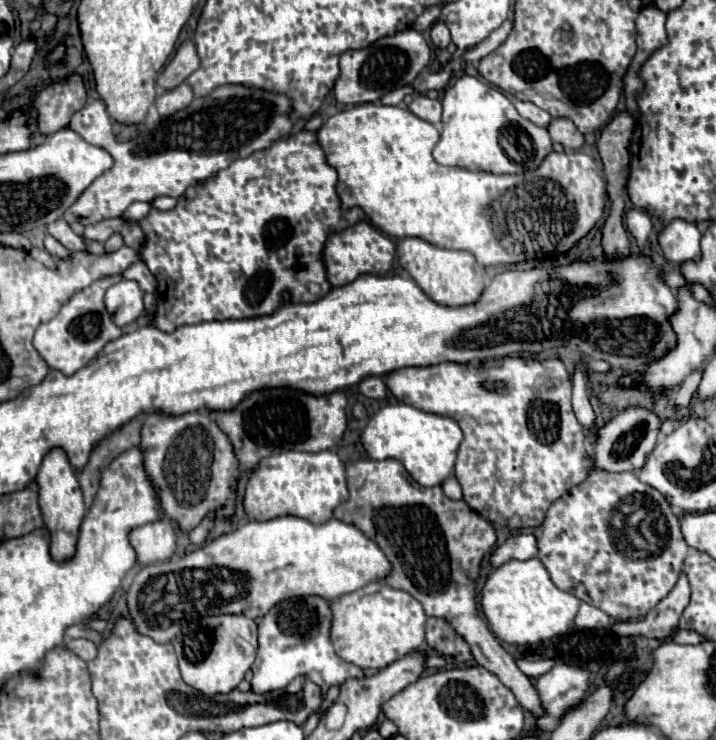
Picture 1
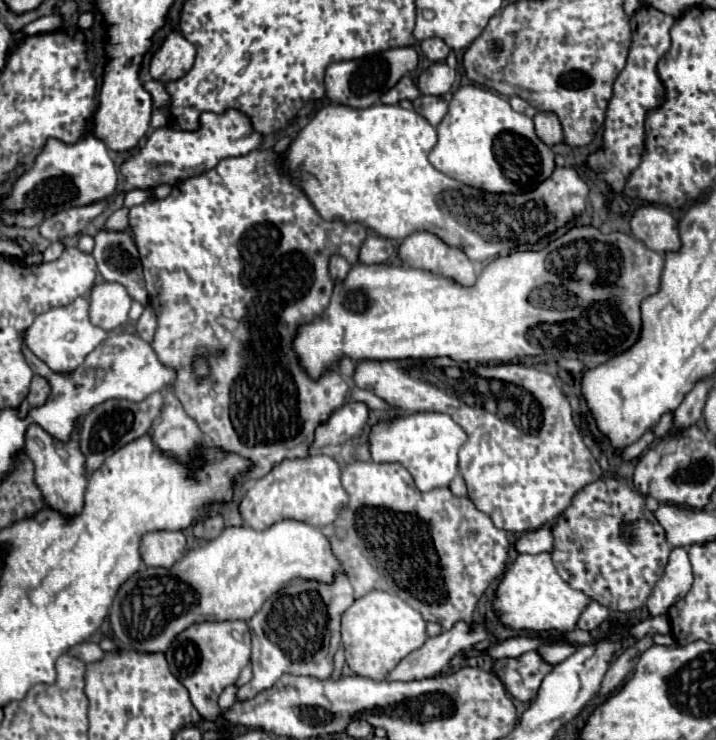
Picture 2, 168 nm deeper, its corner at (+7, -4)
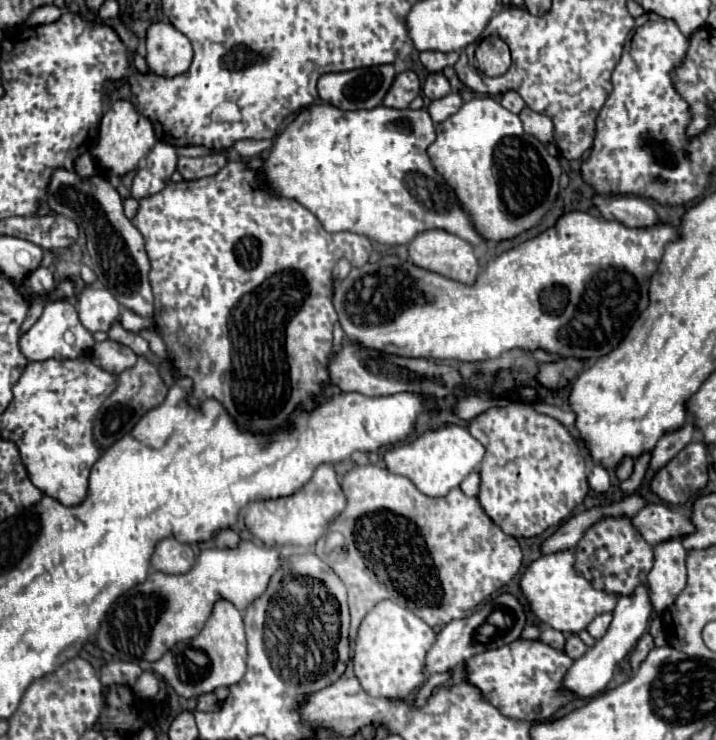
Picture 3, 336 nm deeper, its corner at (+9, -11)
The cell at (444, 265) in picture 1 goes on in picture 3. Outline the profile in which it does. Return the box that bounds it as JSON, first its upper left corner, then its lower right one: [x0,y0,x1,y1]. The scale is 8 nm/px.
[409,229,479,285]

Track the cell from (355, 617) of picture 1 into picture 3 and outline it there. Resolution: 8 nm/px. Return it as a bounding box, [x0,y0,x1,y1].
[353,601,435,699]

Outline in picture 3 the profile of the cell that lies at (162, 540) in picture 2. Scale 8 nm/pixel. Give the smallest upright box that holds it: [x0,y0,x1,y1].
[151,539,195,573]

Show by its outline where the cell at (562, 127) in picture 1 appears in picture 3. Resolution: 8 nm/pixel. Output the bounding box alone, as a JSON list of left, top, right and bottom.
[519,107,553,143]

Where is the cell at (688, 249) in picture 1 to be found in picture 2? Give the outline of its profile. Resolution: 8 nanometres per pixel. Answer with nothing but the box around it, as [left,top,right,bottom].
[631,206,681,252]

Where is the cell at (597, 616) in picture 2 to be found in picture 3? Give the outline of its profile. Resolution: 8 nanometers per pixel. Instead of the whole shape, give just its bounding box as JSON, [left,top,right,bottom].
[587,613,613,641]

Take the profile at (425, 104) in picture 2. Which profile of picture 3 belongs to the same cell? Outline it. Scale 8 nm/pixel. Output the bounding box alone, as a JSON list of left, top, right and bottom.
[427,93,463,123]

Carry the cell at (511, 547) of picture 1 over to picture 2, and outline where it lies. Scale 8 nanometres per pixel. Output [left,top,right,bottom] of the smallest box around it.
[515,526,553,554]

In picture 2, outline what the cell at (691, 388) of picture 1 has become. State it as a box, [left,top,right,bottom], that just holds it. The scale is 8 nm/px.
[653,412,673,438]

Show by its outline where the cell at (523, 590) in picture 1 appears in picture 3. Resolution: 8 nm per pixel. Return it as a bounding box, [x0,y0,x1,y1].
[521,549,619,635]

